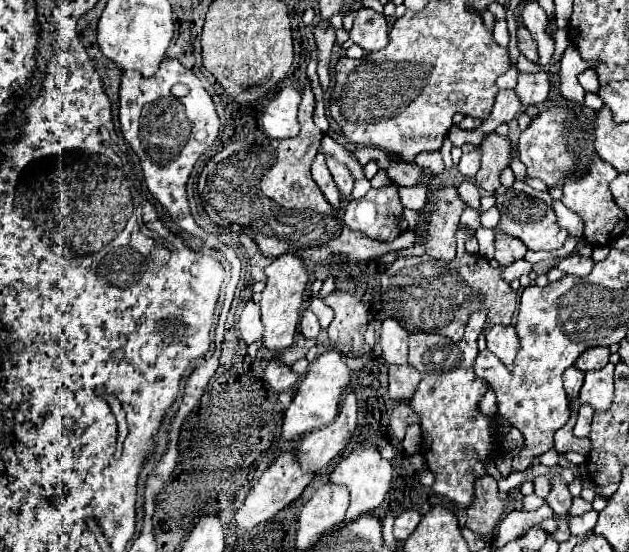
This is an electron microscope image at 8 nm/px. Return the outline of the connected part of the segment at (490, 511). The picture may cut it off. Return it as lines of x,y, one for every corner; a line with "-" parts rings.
483,475
483,479
479,481
481,489
477,491
477,497
473,501
473,505
467,509
467,527
477,533
477,535
491,535
495,531
495,527
499,525
507,501
499,497
499,489
497,489
497,479
493,479
491,475

